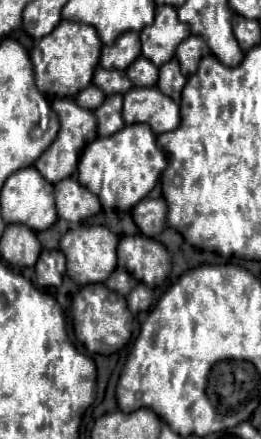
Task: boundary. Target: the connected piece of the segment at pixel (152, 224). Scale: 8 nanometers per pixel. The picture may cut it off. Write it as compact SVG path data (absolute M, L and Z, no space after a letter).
M143 199L133 207L131 215L143 235L155 237L165 227L167 203L165 203L165 199Z

